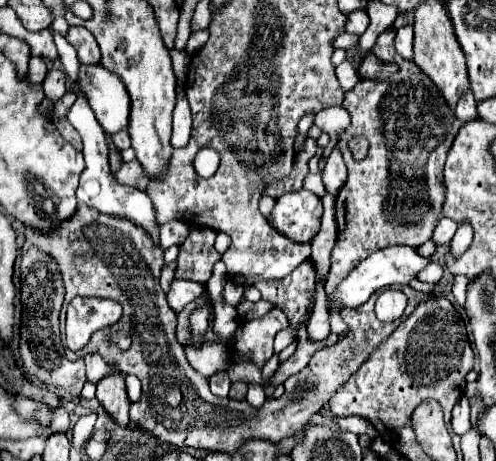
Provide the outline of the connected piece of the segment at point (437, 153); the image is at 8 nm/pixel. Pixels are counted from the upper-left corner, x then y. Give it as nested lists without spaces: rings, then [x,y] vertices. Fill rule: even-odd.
[[[395,29],[381,33],[373,53],[385,63],[399,63],[401,71],[389,81],[359,81],[345,93],[343,105],[351,115],[351,127],[339,137],[339,147],[349,177],[335,199],[337,241],[331,251],[331,271],[325,283],[327,297],[331,297],[335,285],[339,285],[339,281],[343,281],[343,277],[373,251],[399,245],[401,241],[417,241],[417,245],[429,241],[443,209],[443,165],[463,123],[459,123],[455,113],[447,107],[433,81],[429,81],[413,61],[395,53],[393,37]],[[351,137],[369,141],[365,159],[353,159],[347,147]]]

